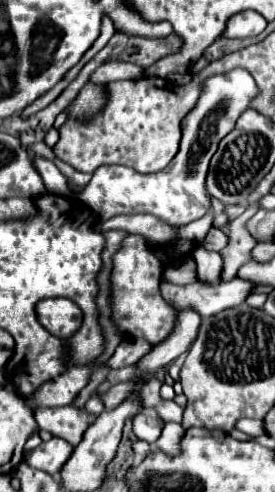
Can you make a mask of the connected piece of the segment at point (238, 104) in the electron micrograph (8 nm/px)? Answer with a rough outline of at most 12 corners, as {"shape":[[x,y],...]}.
{"shape":[[244,69],[208,77],[164,171],[100,167],[78,199],[100,221],[204,217],[220,139],[258,85]]}

